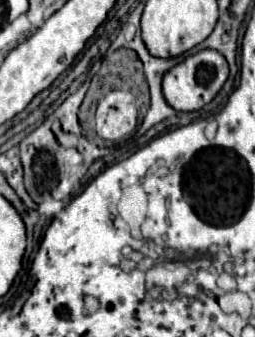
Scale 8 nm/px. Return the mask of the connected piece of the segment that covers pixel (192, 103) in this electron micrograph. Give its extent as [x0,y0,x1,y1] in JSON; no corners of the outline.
[163,49,229,111]

